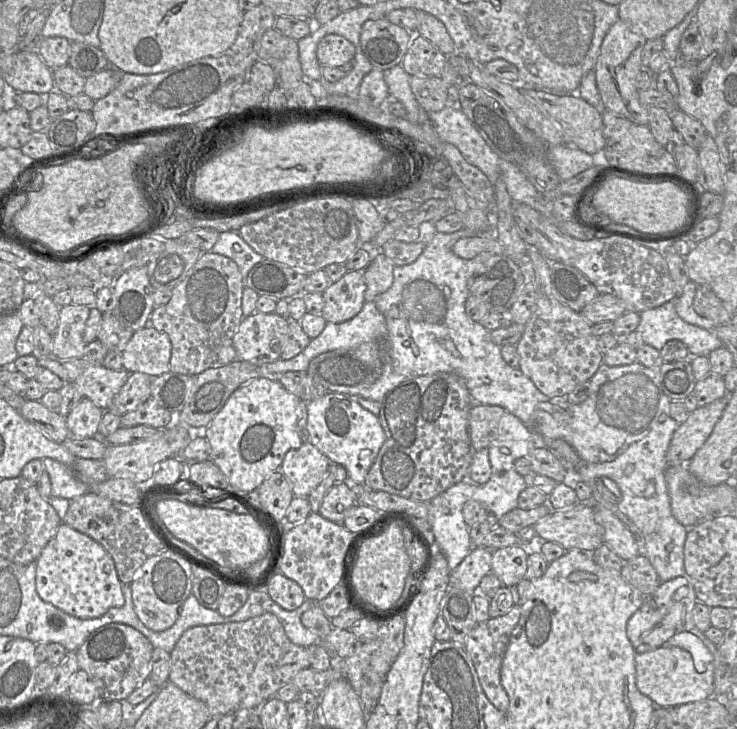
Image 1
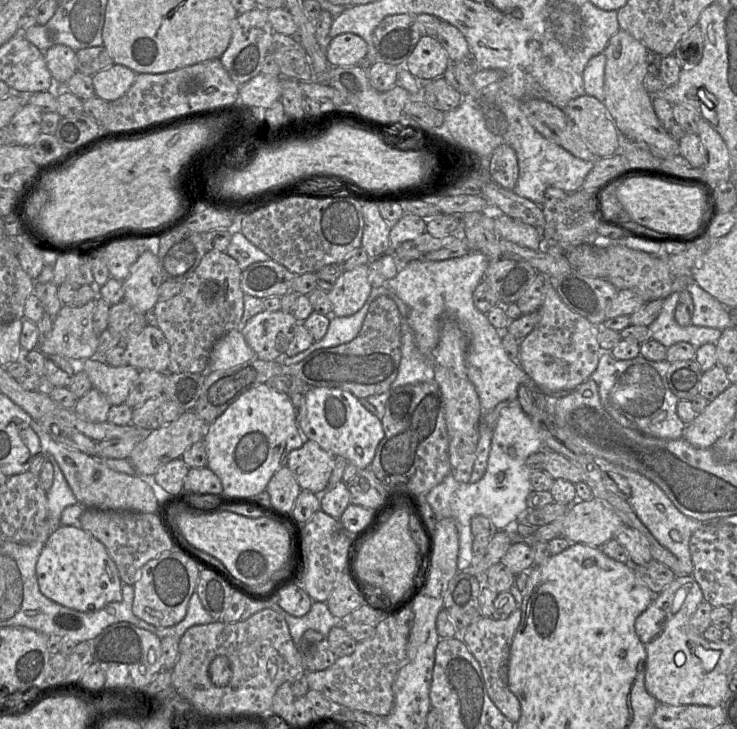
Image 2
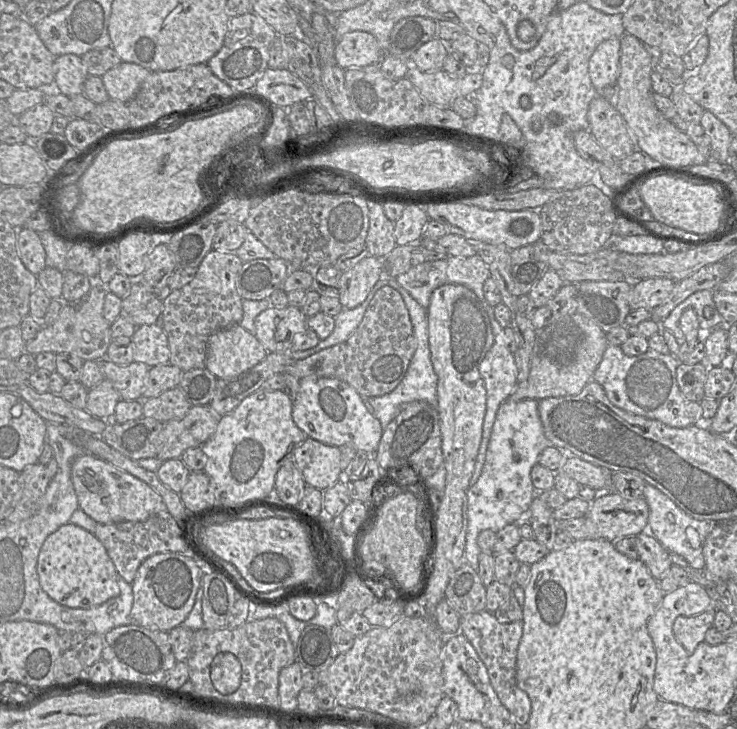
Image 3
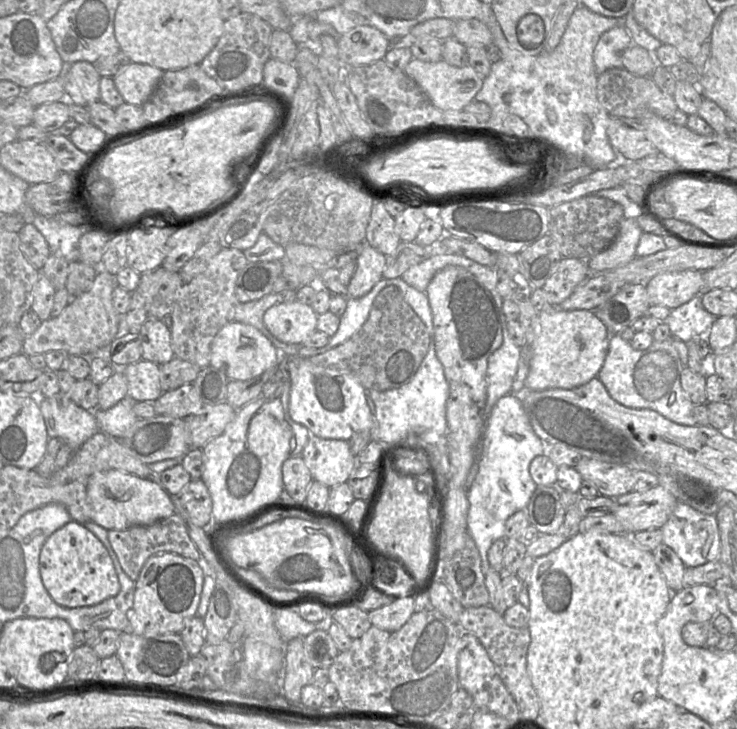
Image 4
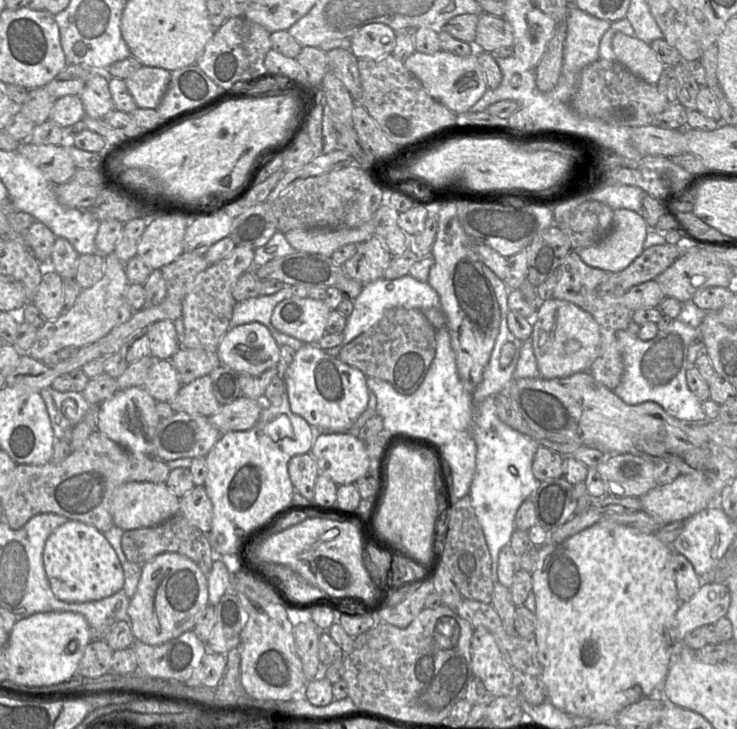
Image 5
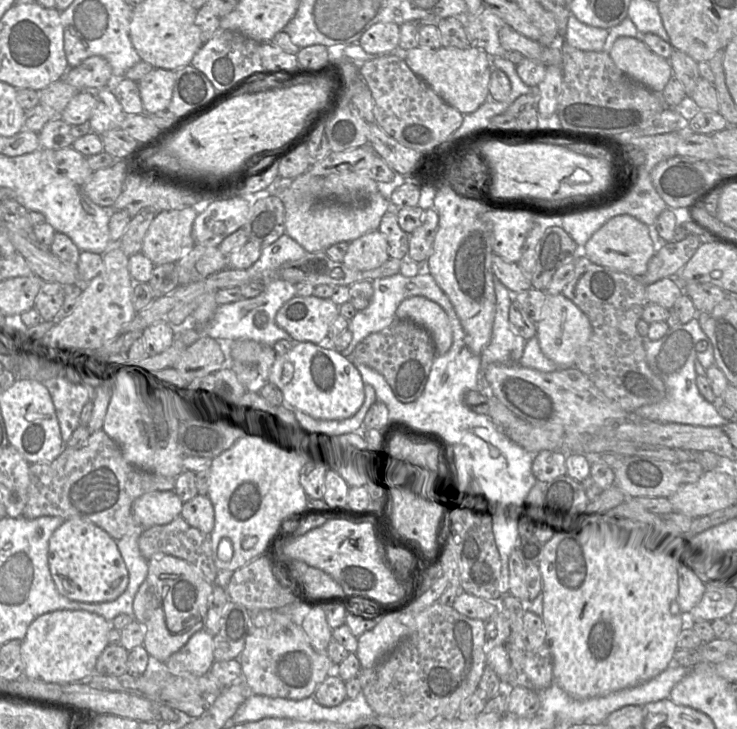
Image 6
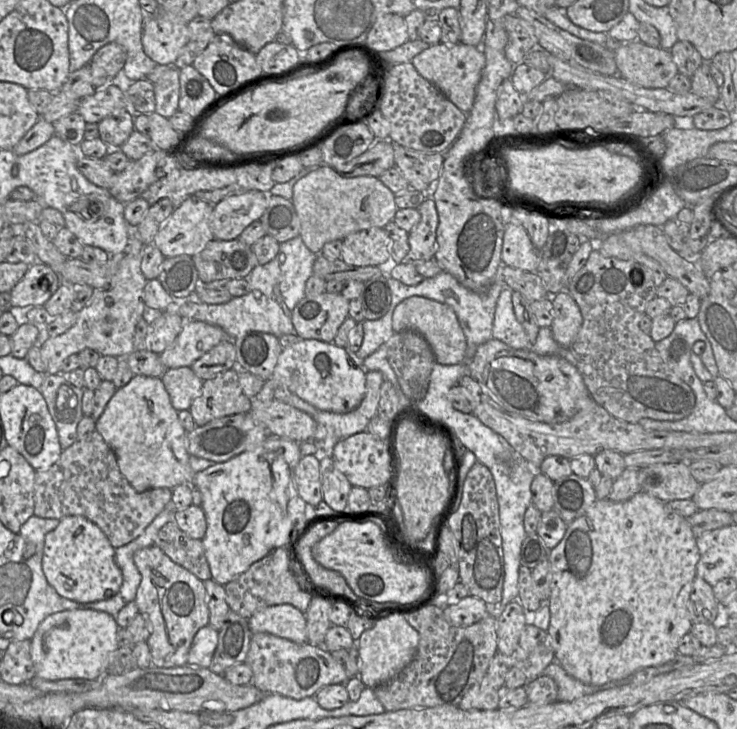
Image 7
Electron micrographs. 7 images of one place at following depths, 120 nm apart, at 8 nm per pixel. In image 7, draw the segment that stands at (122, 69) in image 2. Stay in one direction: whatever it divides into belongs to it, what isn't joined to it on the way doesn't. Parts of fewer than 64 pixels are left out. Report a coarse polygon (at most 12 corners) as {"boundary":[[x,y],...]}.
{"boundary":[[179,68],[154,83],[155,112],[169,119],[178,111]]}

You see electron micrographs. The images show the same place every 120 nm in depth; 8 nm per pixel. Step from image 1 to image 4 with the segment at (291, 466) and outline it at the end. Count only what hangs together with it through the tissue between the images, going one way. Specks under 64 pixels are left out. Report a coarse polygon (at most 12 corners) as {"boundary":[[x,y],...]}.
{"boundary":[[311,435],[301,456],[313,480],[347,482],[358,465],[346,440]]}

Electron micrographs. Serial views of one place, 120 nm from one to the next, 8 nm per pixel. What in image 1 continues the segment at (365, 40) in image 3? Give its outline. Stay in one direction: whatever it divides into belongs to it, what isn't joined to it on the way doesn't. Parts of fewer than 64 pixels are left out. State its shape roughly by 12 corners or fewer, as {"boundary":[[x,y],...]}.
{"boundary":[[341,35],[324,36],[317,45],[321,65],[341,67],[355,46]]}

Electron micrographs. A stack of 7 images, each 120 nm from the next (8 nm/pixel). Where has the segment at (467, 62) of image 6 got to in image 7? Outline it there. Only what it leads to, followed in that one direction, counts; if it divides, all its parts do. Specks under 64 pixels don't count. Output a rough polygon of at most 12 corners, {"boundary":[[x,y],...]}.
{"boundary":[[437,43],[411,63],[470,112],[485,66],[481,47]]}

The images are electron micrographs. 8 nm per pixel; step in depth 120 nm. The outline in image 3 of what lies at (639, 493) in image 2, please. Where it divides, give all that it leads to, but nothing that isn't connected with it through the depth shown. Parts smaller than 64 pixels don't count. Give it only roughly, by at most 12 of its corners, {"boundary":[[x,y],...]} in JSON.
{"boundary":[[649,483],[649,533],[704,568],[703,543],[717,522],[691,517]]}

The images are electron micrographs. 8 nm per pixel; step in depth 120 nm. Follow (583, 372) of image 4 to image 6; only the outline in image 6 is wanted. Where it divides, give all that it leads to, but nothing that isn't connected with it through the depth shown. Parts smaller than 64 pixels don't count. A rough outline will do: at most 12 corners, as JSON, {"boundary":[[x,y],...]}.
{"boundary":[[562,293],[536,324],[542,353],[572,367],[589,340],[589,318]]}

